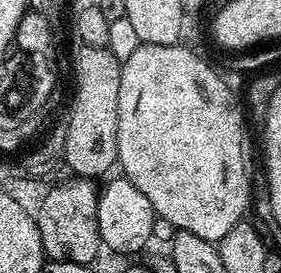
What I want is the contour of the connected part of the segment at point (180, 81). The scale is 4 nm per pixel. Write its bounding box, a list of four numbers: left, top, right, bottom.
[116,43,252,243]

